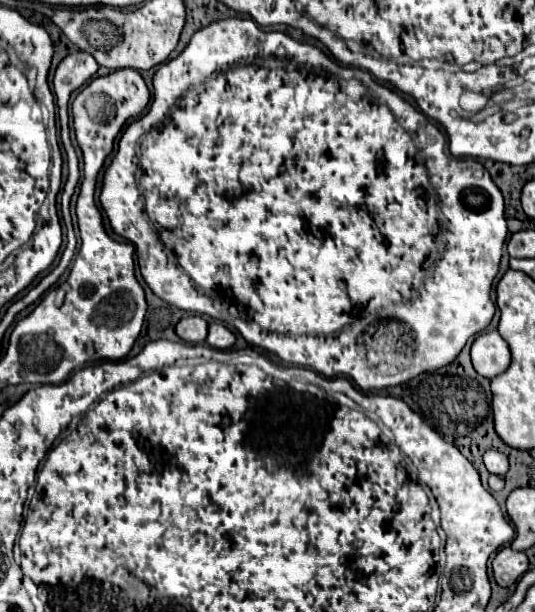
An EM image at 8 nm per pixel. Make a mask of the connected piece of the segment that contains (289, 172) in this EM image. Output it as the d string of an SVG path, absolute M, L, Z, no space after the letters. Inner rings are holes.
M227 18L227 20L213 20L213 22L211 22L211 24L207 24L207 26L205 26L205 28L201 28L201 30L197 30L197 32L195 32L195 34L193 34L193 36L191 36L191 40L189 40L189 44L187 44L187 46L185 46L185 50L183 50L183 52L181 52L181 54L179 54L179 56L177 56L177 58L173 58L173 60L169 60L169 62L165 62L165 64L161 64L161 66L159 66L159 70L157 70L157 72L155 72L155 76L153 76L153 102L151 102L151 106L149 106L149 110L147 110L147 112L145 112L145 114L143 114L143 116L139 116L139 118L135 118L135 120L133 120L133 122L131 122L131 124L129 124L129 126L127 126L127 128L125 128L125 132L123 132L123 136L121 136L121 140L119 140L119 150L117 150L117 154L115 154L115 156L113 156L113 160L111 160L111 164L109 164L109 166L107 166L107 168L105 168L105 174L103 174L103 186L101 186L101 194L99 194L99 202L101 202L101 206L103 206L103 212L105 212L105 214L107 214L107 218L109 218L109 226L111 226L111 230L113 230L113 232L115 232L115 234L117 234L117 236L121 236L121 238L125 238L125 240L127 240L127 242L131 242L131 244L133 244L133 246L135 246L135 250L137 250L137 262L139 262L139 268L141 268L141 276L143 276L143 280L145 280L145 282L147 282L147 286L149 286L149 288L151 288L151 290L153 290L153 292L155 292L155 294L157 294L157 296L159 296L159 298L161 298L161 300L165 300L165 302L167 302L167 304L171 304L171 306L177 306L177 308L181 308L181 310L187 310L187 312L197 312L197 314L207 314L207 316L211 316L211 318L215 318L215 320L219 320L219 322L225 322L225 324L229 324L229 326L233 326L233 328L235 328L235 330L239 330L239 334L241 334L241 336L243 336L243 338L245 338L245 340L247 340L247 342L249 342L249 344L253 344L253 346L259 346L259 348L263 348L263 350L267 350L267 352L271 352L271 354L275 354L275 356L277 356L277 358L279 358L279 360L281 360L281 362L285 362L285 364L291 364L291 366L305 366L305 368L311 368L311 370L315 370L315 372L319 372L319 374L323 374L323 376L331 376L331 378L333 378L333 376L345 376L345 378L351 378L351 380L353 380L353 382L355 382L355 384L357 384L357 386L359 386L359 388L361 388L361 390L381 390L381 388L389 388L389 386L397 386L397 384L403 384L403 382L409 382L409 380L411 380L411 378L415 378L415 376L419 376L419 374L423 374L423 372L431 372L431 370L437 370L437 368L443 368L443 366L447 366L447 364L451 364L451 362L453 362L453 360L455 360L455 358L457 358L457 354L459 354L459 352L461 352L461 350L463 350L463 346L465 346L465 342L467 342L467 340L469 340L469 338L471 338L471 336L475 336L475 334L477 334L477 332L481 332L481 330L485 330L485 328L487 328L487 326L489 326L489 324L491 324L491 320L493 320L493 316L495 316L495 312L497 312L497 306L495 306L495 304L493 304L493 300L491 300L491 284L493 284L493 278L495 278L495 276L497 276L497 272L499 272L499 260L501 260L501 252L503 252L503 246L505 246L505 238L507 238L507 220L505 220L505 200L503 200L503 194L501 194L501 190L499 190L499 188L497 188L497 184L495 184L495 182L493 182L493 178L491 178L491 174L489 174L489 172L487 172L487 170L485 170L485 166L483 166L483 164L481 164L481 162L479 162L479 160L475 160L475 158L473 158L473 160L471 160L471 158L455 158L455 156L453 156L453 154L451 154L451 152L449 152L449 150L447 150L447 142L445 142L445 136L443 136L443 132L441 132L441 130L439 130L439 128L437 128L437 126L435 126L435 124L433 124L433 122L431 122L431 120L429 120L429 118L425 118L425 116L423 116L423 114L421 114L421 112L419 112L419 110L417 110L417 108L415 108L415 106L411 106L411 104L409 104L409 102L407 102L407 100L405 100L405 98L404 98L404 97L403 97L403 96L400 96L400 95L399 95L399 93L398 93L398 92L397 92L397 91L396 91L396 90L394 90L394 89L391 89L391 88L389 88L389 87L387 87L387 86L383 86L383 84L379 84L379 82L377 82L377 80L375 80L375 78L373 78L373 76L371 76L371 74L369 74L369 72L363 72L363 70L359 70L359 68L349 68L349 66L339 66L339 62L335 62L335 60L333 60L333 58L329 58L329 56L327 56L327 54L325 54L325 52L323 52L323 50L321 50L321 48L317 48L317 46L313 46L313 44L303 44L303 42L297 42L297 40L293 40L293 38L291 38L291 36L287 36L287 34L283 34L283 32L277 32L277 30L265 30L265 28L259 28L259 26L257 26L257 24L255 24L255 22L253 22L253 20L251 20L251 18ZM369 304L371 304L371 306L389 306L389 304L399 304L399 306L389 306L389 308L385 308L385 310L383 310L383 312L379 312L379 314L369 314L369 318L367 318L367 316L365 316L365 320L361 320L361 312L363 312L363 310L365 310L365 308L367 308L367 306L369 306ZM413 316L415 316L415 318L431 318L431 336L423 336L423 334L417 334L417 332L415 332L415 340L413 340L413 332L411 332L411 330L409 330L409 326L411 326L411 324L409 324L409 318L413 318ZM357 320L361 320L361 322L359 322L359 324L357 324L357 328L353 328L353 340L351 340L351 338L341 338L341 330L343 330L343 328L347 328L347 326L351 326L351 324L355 324L355 322L357 322ZM411 342L413 342L413 346L415 346L415 350L413 350L413 356L411 356L411 360L409 360L409 362L407 362L407 364L409 364L409 366L407 366L407 368L403 368L403 370L399 370L399 366L401 366L401 364L403 364L403 362L405 362L405 360L407 360L407 354L409 354L409 346L411 346ZM367 370L371 370L371 372L383 372L383 374L385 374L385 376L387 376L387 378L385 378L385 376L381 376L381 382L369 382L369 380L367 380Z

